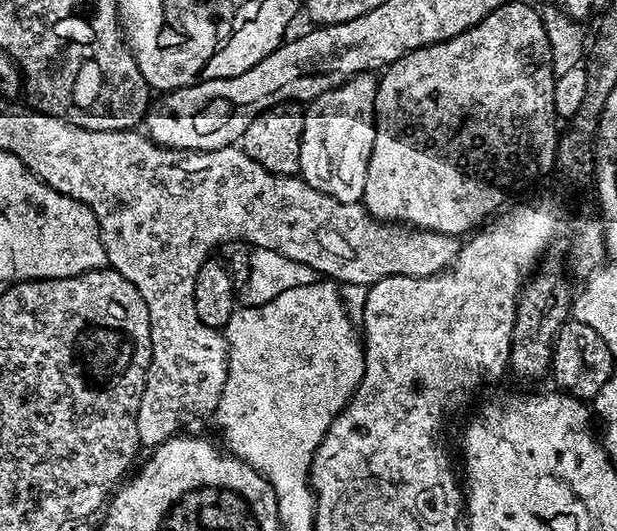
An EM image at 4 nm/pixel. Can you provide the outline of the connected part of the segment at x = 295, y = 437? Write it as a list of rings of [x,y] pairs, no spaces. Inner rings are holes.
[[[314,282],[309,285],[296,286],[293,290],[286,290],[283,294],[279,294],[277,298],[265,305],[238,307],[223,329],[229,365],[226,367],[227,378],[219,398],[215,421],[217,420],[217,428],[221,431],[222,438],[225,439],[224,447],[227,449],[228,455],[241,460],[244,464],[249,464],[269,484],[276,504],[297,504],[297,508],[301,508],[301,504],[305,504],[305,508],[313,508],[314,499],[309,486],[309,467],[314,454],[317,453],[317,447],[323,442],[333,419],[345,409],[345,405],[349,403],[349,399],[357,389],[357,381],[363,378],[363,366],[365,365],[364,351],[359,347],[358,341],[357,344],[353,341],[353,332],[348,318],[350,315],[347,313],[342,297],[339,298],[337,294],[338,285],[333,282],[321,283],[325,284]],[[289,488],[301,488],[301,496],[293,496],[293,500],[285,500],[285,496],[281,496],[281,492],[289,492]]]

